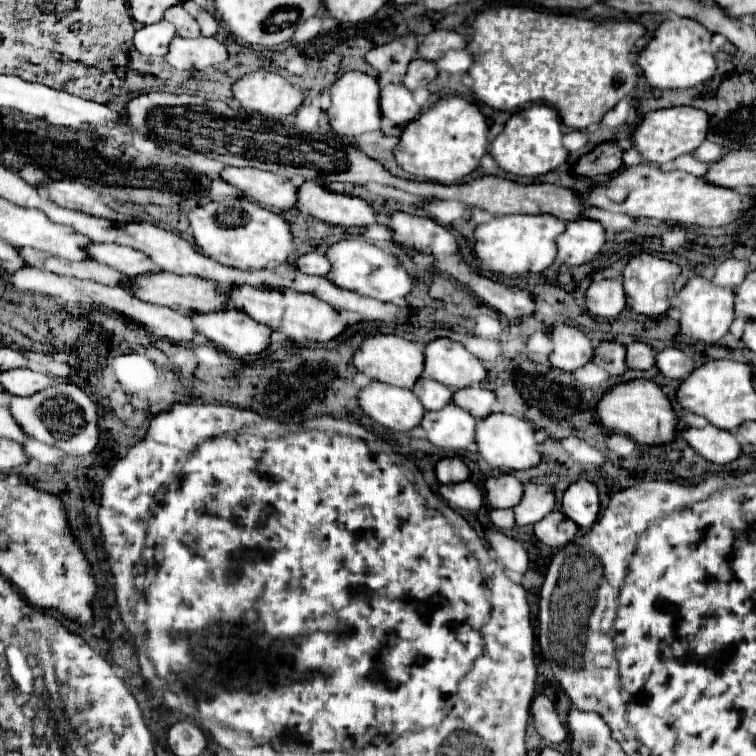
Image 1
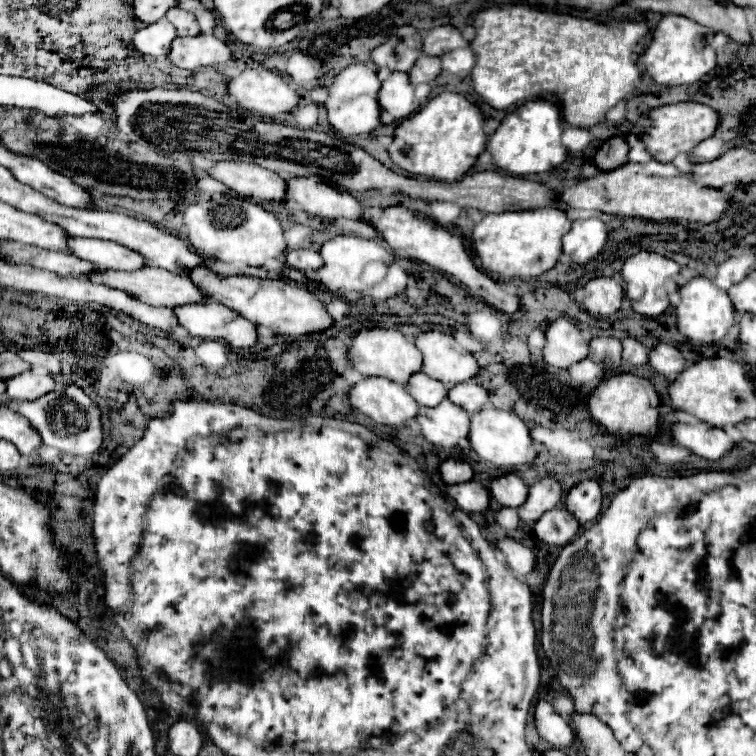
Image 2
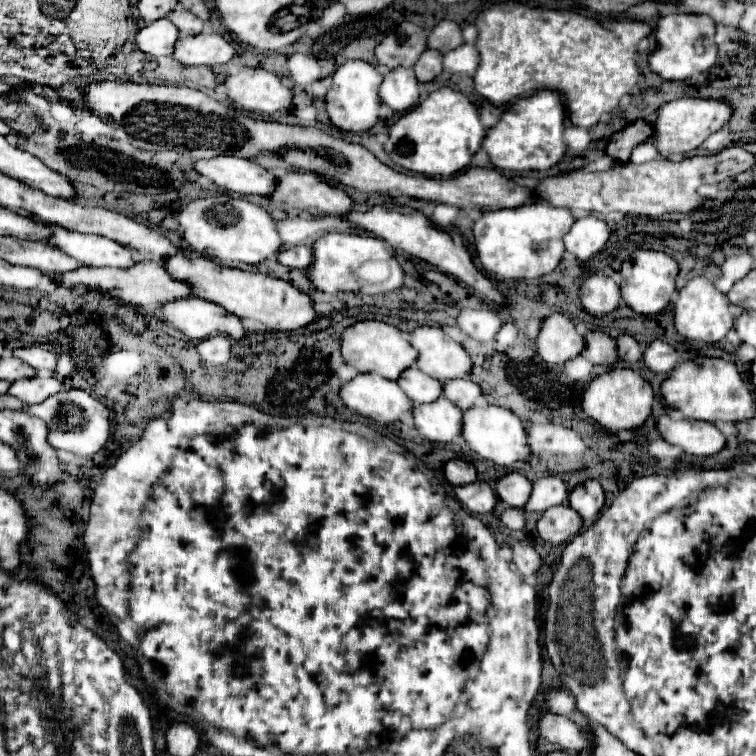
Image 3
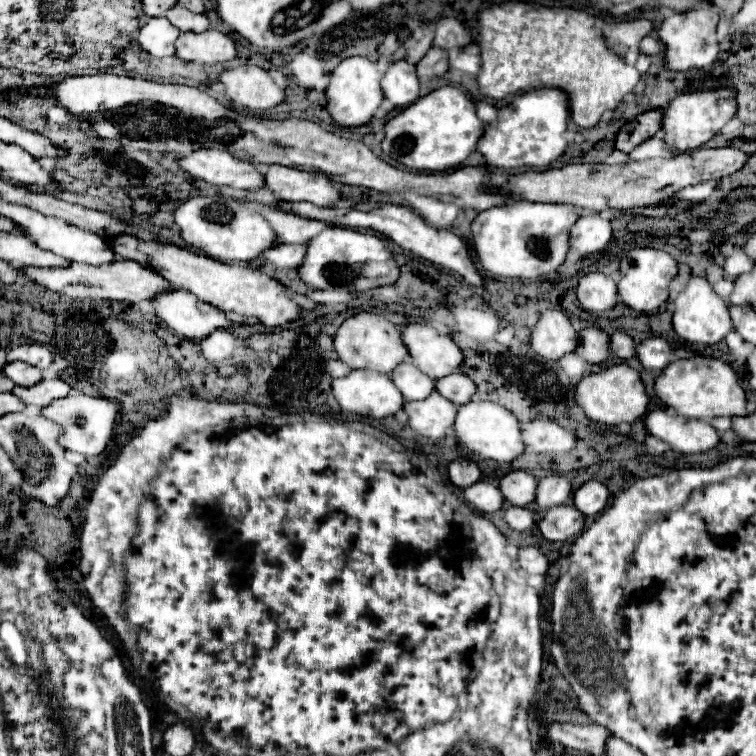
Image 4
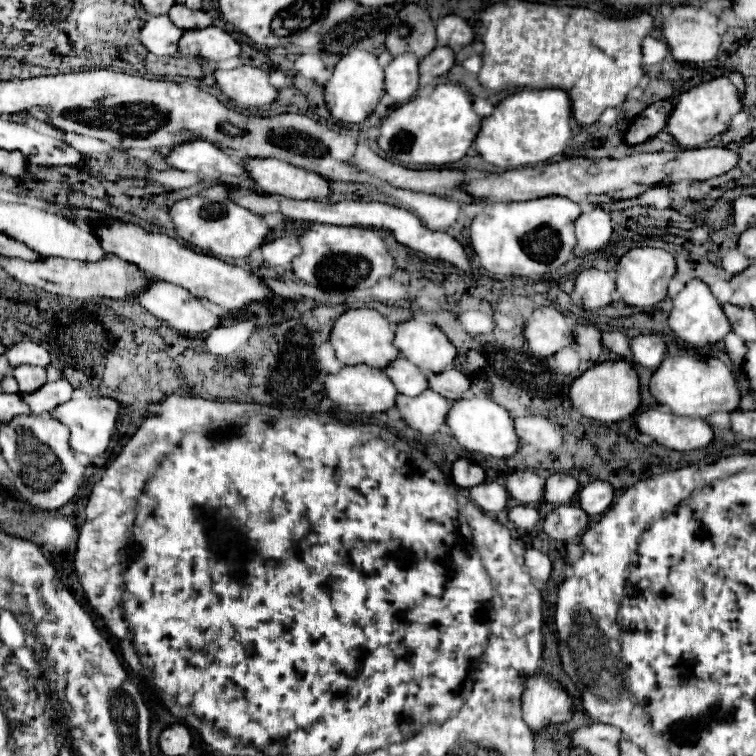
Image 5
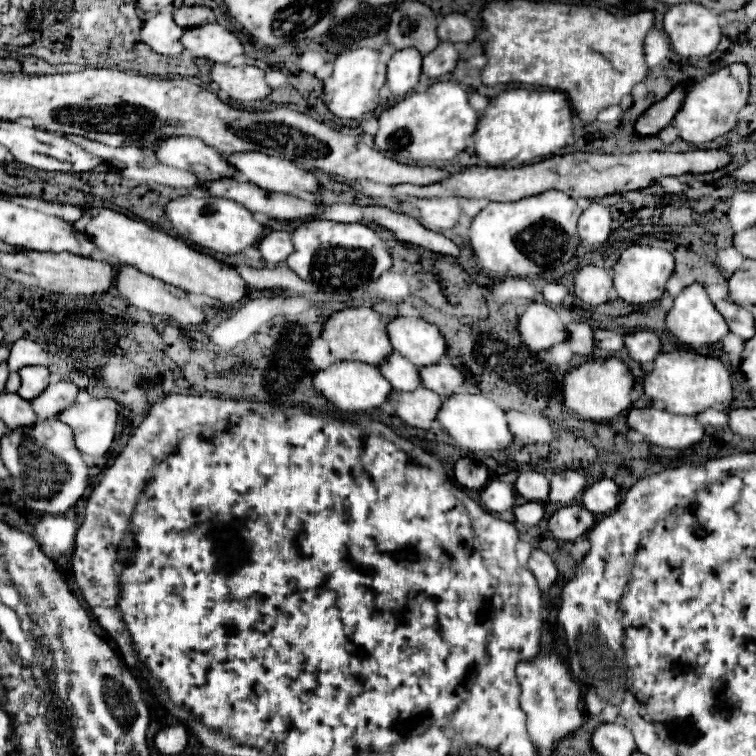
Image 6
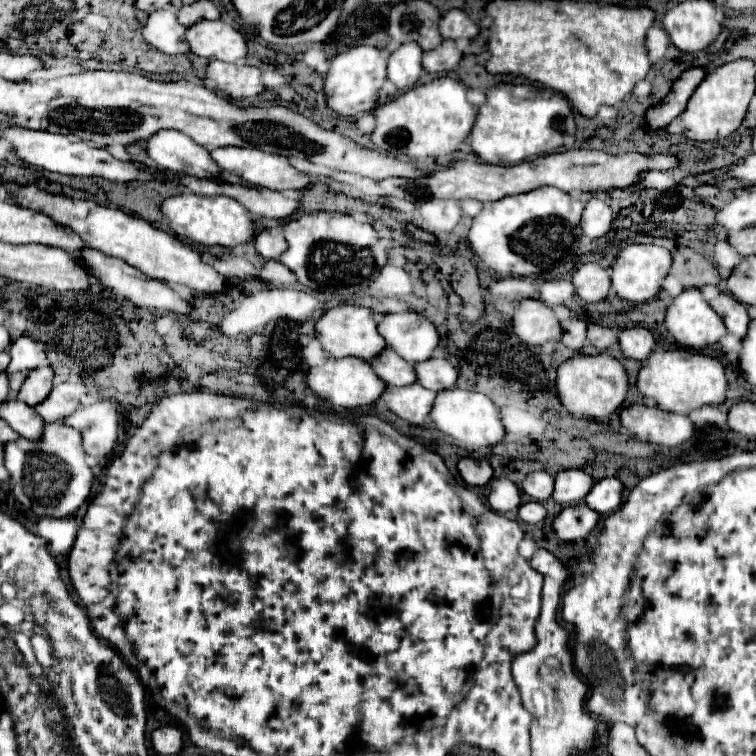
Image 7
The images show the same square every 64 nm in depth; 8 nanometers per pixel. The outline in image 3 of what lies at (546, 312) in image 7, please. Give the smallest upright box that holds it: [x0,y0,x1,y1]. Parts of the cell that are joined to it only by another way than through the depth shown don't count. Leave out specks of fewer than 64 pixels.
[536,312,584,364]

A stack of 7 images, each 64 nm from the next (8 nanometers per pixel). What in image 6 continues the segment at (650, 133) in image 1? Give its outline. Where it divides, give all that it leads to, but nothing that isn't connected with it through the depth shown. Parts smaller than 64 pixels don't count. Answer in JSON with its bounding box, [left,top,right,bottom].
[674,62,750,144]

